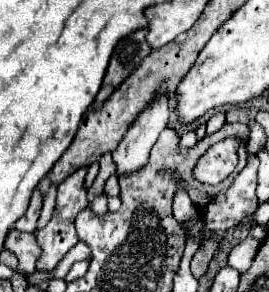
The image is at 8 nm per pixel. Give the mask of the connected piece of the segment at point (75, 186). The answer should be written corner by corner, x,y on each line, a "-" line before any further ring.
79,168
69,178
65,178
57,188
57,204
49,224
37,232
37,242
41,246
41,256
37,260
37,272
51,272
45,266
51,258
45,254
51,252
69,252
77,242
75,216
89,204
87,190
83,188
87,168

